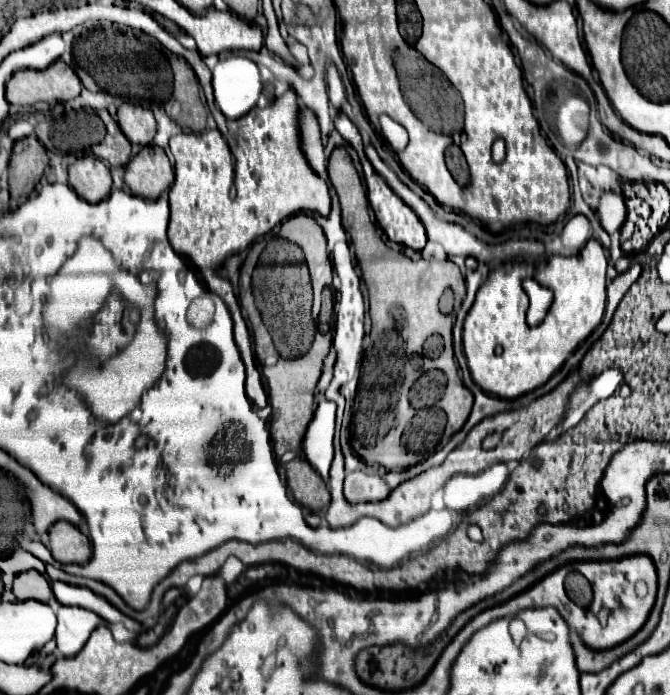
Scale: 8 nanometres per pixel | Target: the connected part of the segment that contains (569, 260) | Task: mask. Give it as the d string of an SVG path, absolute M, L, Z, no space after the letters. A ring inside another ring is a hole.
M592 239L580 255L552 257L536 265L506 263L490 273L464 321L464 355L474 383L486 395L500 399L518 399L544 385L600 325L606 305L606 267L604 249ZM526 277L536 277L542 287L554 291L554 303L538 327L526 323L529 299L520 285Z

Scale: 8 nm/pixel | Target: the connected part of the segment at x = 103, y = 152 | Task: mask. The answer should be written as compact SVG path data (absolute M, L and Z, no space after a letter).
M106 109L100 115L106 123L106 139L92 147L92 155L108 161L110 167L124 167L130 161L130 143L124 139L118 123L108 115Z

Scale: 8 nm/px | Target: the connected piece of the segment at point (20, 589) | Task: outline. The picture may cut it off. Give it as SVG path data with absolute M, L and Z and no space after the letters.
M24 571L24 573L20 573L12 581L12 593L16 595L18 601L34 599L34 601L40 601L40 603L48 603L54 597L46 577L42 577L38 571Z

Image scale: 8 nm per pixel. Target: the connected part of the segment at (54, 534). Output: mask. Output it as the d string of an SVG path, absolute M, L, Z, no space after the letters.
M58 521L50 529L50 553L58 563L88 563L92 555L92 547L86 535L78 531L76 525L68 521Z

